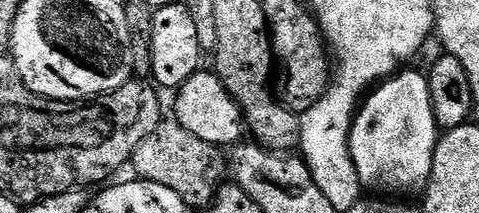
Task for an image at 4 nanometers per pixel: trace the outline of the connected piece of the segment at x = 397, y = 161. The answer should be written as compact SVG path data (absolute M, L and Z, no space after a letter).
M407 69L401 70L400 72L397 72L396 74L392 75L389 79L383 80L382 83L380 83L378 86L375 86L366 96L365 99L362 101L361 105L359 106L358 111L355 112L354 116L354 123L353 123L353 128L350 131L350 152L352 153L353 157L353 163L356 165L357 173L358 173L358 178L361 180L363 183L363 186L365 188L370 188L372 189L378 189L380 193L386 193L382 191L390 191L392 193L400 193L402 191L416 191L418 192L420 190L423 190L426 186L427 183L430 182L430 177L431 177L431 169L432 169L432 161L434 160L434 149L435 145L438 142L440 138L440 129L435 121L435 113L434 110L432 109L432 103L431 103L431 89L430 89L430 82L429 78L422 72L422 74L416 72L416 71L406 71Z

